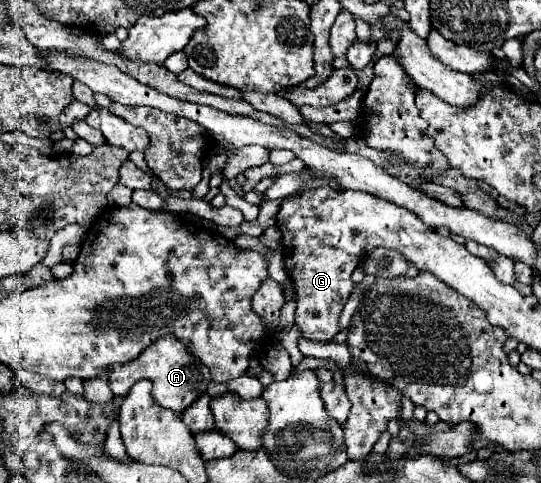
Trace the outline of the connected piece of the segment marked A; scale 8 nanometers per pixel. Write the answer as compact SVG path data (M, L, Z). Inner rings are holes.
M174 336L158 338L130 364L114 366L108 374L108 378L110 378L110 388L118 398L124 396L128 392L128 388L132 388L138 380L150 378L154 382L154 388L152 388L154 400L160 406L170 408L174 412L182 412L184 408L188 408L202 392L206 392L206 386L210 384L208 368L202 366L200 360L196 360L196 356L192 356L188 352L188 348L184 348L184 344L180 344L180 340L176 340Z

